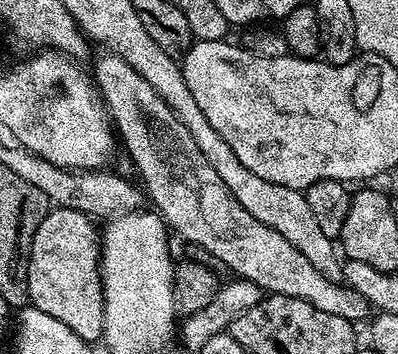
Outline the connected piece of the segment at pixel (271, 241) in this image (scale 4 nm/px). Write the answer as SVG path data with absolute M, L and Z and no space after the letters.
M103 54L95 64L94 83L98 95L109 111L110 119L123 135L123 144L143 179L145 196L154 211L163 217L168 229L184 236L189 243L199 243L211 256L216 256L227 268L232 268L240 280L259 284L262 291L276 296L296 296L317 310L337 314L352 322L368 319L369 305L361 294L335 283L313 266L301 250L297 250L275 229L263 225L229 194L225 182L209 166L209 158L201 154L193 134L173 114L161 94L129 66L120 56Z

